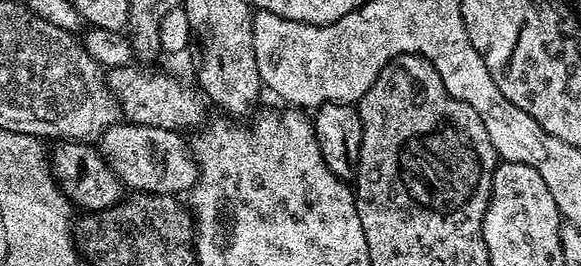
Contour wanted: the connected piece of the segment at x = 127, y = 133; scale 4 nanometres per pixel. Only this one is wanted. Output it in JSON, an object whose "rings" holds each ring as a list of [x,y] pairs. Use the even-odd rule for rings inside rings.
{"rings":[[[134,124],[110,126],[101,139],[101,153],[124,187],[145,194],[174,194],[190,191],[199,179],[199,163],[192,147],[178,130]]]}

